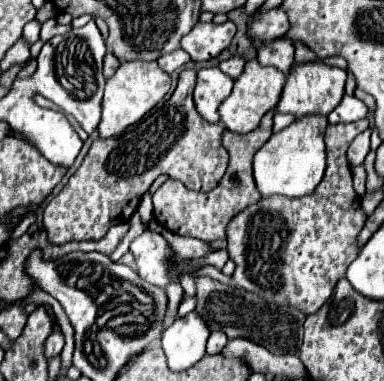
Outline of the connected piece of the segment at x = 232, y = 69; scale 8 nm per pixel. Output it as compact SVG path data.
M229 58L229 60L223 60L223 62L219 64L219 70L221 70L223 74L227 74L229 78L235 80L235 78L241 74L243 66L245 66L245 60L243 60L243 58Z

